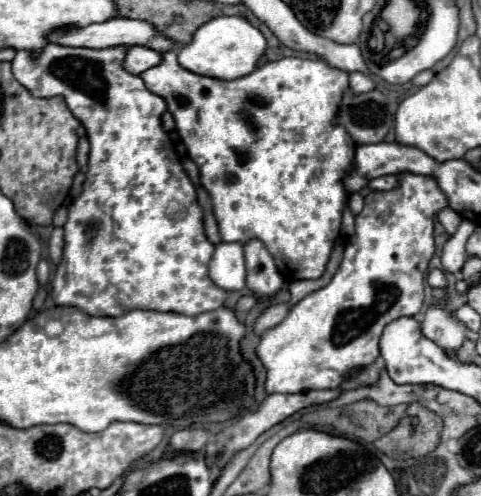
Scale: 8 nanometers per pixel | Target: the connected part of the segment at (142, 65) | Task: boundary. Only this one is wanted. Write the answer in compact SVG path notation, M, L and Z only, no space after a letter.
M132 46L126 50L126 58L124 58L122 66L130 74L142 74L144 70L160 64L160 60L162 60L160 52L154 52L144 46Z

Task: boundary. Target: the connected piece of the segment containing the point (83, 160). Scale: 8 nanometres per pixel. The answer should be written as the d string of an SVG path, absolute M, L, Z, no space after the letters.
M80 138L80 142L78 142L78 166L80 166L82 172L88 170L88 152L90 152L88 140Z

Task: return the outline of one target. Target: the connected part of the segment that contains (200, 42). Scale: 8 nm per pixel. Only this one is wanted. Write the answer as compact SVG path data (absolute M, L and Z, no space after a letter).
M220 16L200 26L190 44L178 52L178 64L194 74L232 80L250 74L266 50L266 38L258 28L238 16Z

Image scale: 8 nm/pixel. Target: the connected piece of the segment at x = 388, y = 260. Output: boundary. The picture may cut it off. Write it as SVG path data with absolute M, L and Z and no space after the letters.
M400 174L398 176L400 180L400 186L394 188L394 190L388 190L388 192L370 192L366 198L364 198L364 208L362 212L356 216L356 234L352 238L348 238L348 244L344 248L344 258L340 262L340 268L336 270L332 282L322 288L322 290L316 290L312 294L308 294L306 298L302 298L292 310L290 314L274 328L266 330L266 334L262 334L260 338L260 344L256 346L256 356L260 358L262 366L266 368L266 392L268 394L274 394L274 392L280 392L280 394L296 394L296 392L308 392L308 390L324 390L324 388L340 388L352 374L352 370L362 370L366 368L368 364L372 364L378 356L380 356L380 348L378 348L378 342L380 342L380 334L384 330L386 324L390 324L392 320L396 318L402 318L402 316L416 316L418 310L422 308L422 302L424 302L424 274L426 274L426 268L428 268L428 262L434 254L434 238L432 238L432 232L434 232L434 216L448 206L448 200L446 196L442 194L442 190L438 188L436 180L430 178L430 176L416 176L416 174Z

